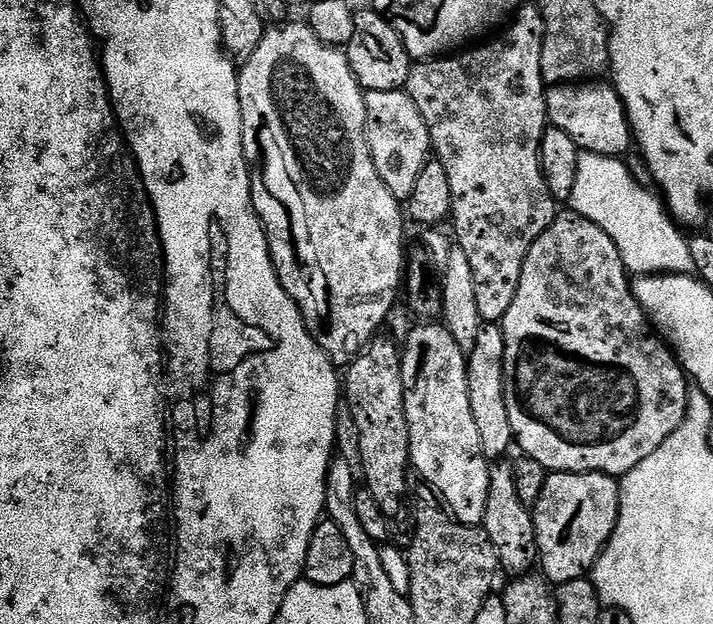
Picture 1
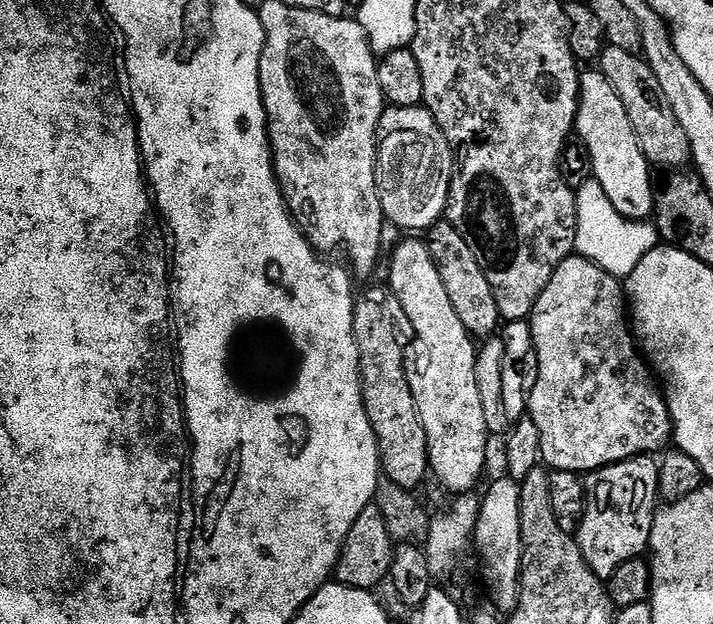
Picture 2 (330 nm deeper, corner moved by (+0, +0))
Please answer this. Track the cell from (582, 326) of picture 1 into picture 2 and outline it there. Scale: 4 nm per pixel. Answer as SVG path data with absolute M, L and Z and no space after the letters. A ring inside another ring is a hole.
M573 254L566 257L558 266L558 270L554 270L554 278L550 278L550 282L546 282L546 290L542 290L542 294L534 306L530 323L534 334L534 379L531 381L528 394L528 416L534 422L534 426L538 426L540 454L543 463L549 469L558 472L587 474L595 472L597 468L604 468L608 464L632 460L635 456L656 454L659 448L664 450L669 447L667 444L670 444L673 439L672 416L668 412L668 403L664 400L661 385L654 379L654 373L646 363L633 329L630 327L630 320L626 315L626 288L617 277L602 270L597 264L587 260L585 256Z

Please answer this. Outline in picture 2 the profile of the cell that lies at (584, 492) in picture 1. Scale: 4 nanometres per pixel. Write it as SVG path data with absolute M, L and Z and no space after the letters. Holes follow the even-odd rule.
M646 455L587 473L584 489L588 501L580 529L574 535L582 550L582 558L586 558L598 579L611 580L622 562L643 557L649 551L652 524L658 511L659 470L659 463L651 455Z

